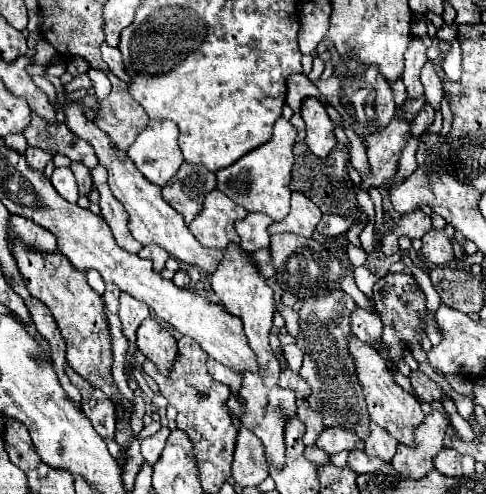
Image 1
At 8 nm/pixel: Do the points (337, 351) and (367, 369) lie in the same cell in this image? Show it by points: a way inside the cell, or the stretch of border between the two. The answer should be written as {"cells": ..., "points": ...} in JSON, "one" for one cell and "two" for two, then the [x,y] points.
{"cells":"two","points":[[355,337],[349,341],[349,349],[355,358],[357,377],[367,402],[371,423]]}

